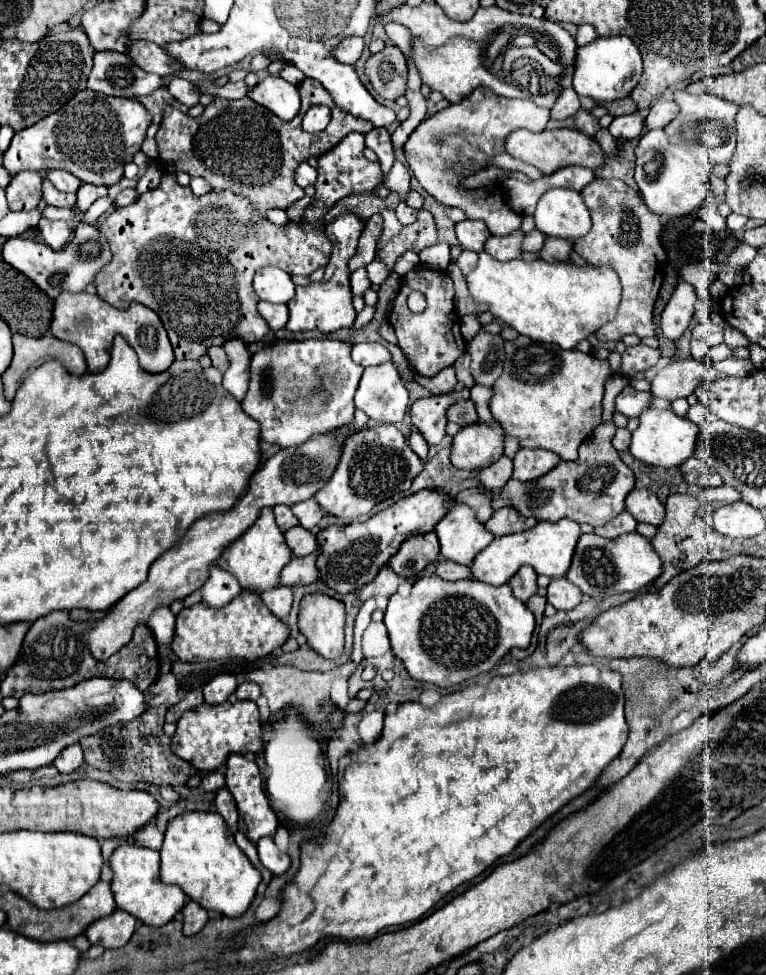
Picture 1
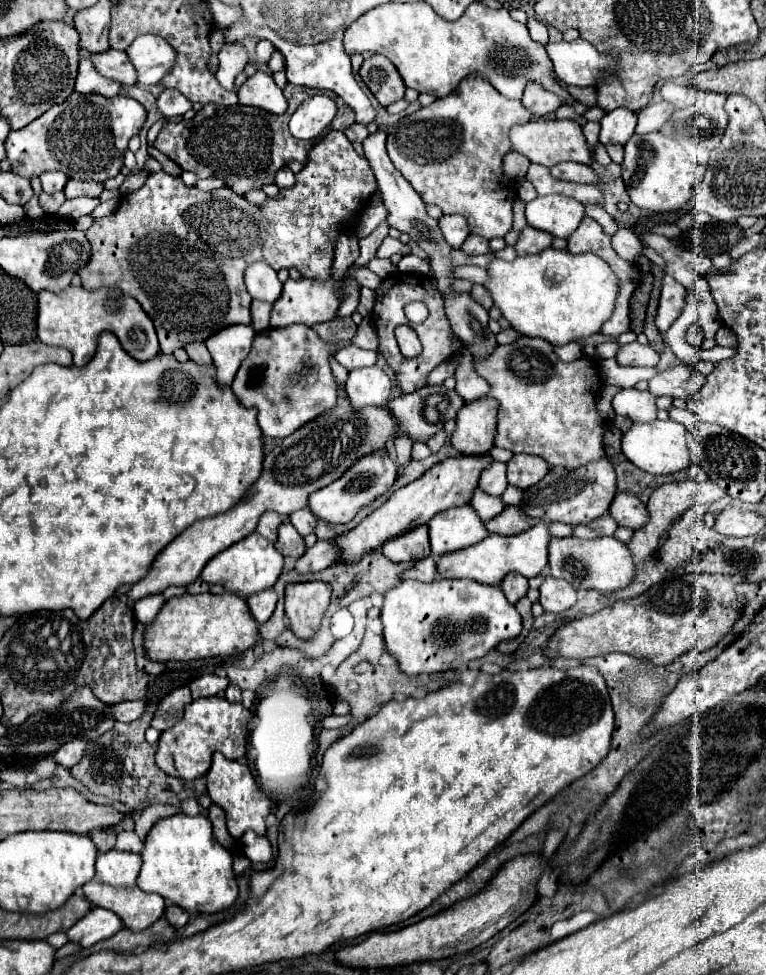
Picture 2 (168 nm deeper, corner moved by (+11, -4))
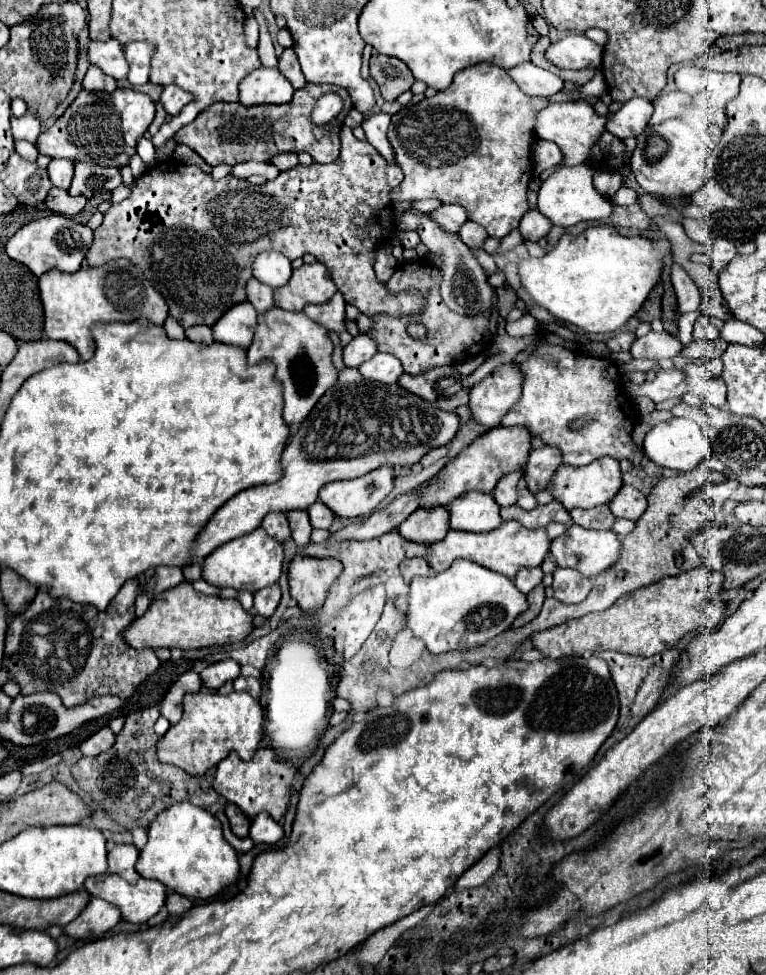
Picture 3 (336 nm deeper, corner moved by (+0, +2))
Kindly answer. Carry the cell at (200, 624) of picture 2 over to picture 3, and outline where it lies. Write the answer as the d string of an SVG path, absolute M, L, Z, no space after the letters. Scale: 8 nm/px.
M188 581L160 593L152 599L148 611L142 617L136 617L124 629L124 641L134 649L158 649L158 647L180 647L180 649L198 649L198 647L214 647L228 645L236 641L244 641L252 631L252 615L244 611L240 601L208 597L204 593L194 591Z

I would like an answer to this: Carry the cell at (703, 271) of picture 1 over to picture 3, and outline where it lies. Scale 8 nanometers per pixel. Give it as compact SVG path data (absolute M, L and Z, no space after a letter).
M586 163L576 165L576 167L558 167L542 183L542 187L538 191L538 211L542 211L544 217L548 217L552 221L552 225L558 225L558 227L572 227L582 221L606 219L612 213L614 205L594 189L592 175L594 175L594 171Z

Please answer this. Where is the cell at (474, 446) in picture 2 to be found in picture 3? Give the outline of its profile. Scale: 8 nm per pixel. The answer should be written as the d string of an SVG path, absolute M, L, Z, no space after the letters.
M502 363L486 379L470 389L470 409L474 419L494 429L522 395L522 375L518 363Z

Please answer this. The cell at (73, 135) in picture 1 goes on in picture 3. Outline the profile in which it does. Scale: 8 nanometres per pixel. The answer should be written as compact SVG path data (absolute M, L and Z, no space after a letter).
M86 89L74 99L66 113L48 129L42 131L36 147L52 159L64 157L70 161L90 161L102 167L124 167L136 153L138 139L146 133L154 119L154 103L146 93L132 89L116 89L112 93L90 93Z

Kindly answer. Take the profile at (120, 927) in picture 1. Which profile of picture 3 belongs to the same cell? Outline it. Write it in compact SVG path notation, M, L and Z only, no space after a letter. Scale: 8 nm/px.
M90 897L88 905L84 907L82 915L72 919L68 925L62 927L64 935L72 939L94 939L102 937L108 929L112 929L120 921L120 911L96 897Z

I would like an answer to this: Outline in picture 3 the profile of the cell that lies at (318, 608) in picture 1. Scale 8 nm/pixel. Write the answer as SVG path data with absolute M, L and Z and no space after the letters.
M300 557L292 561L288 567L290 595L298 601L298 607L306 613L316 613L334 583L334 579L342 573L342 565L338 559L310 559Z

